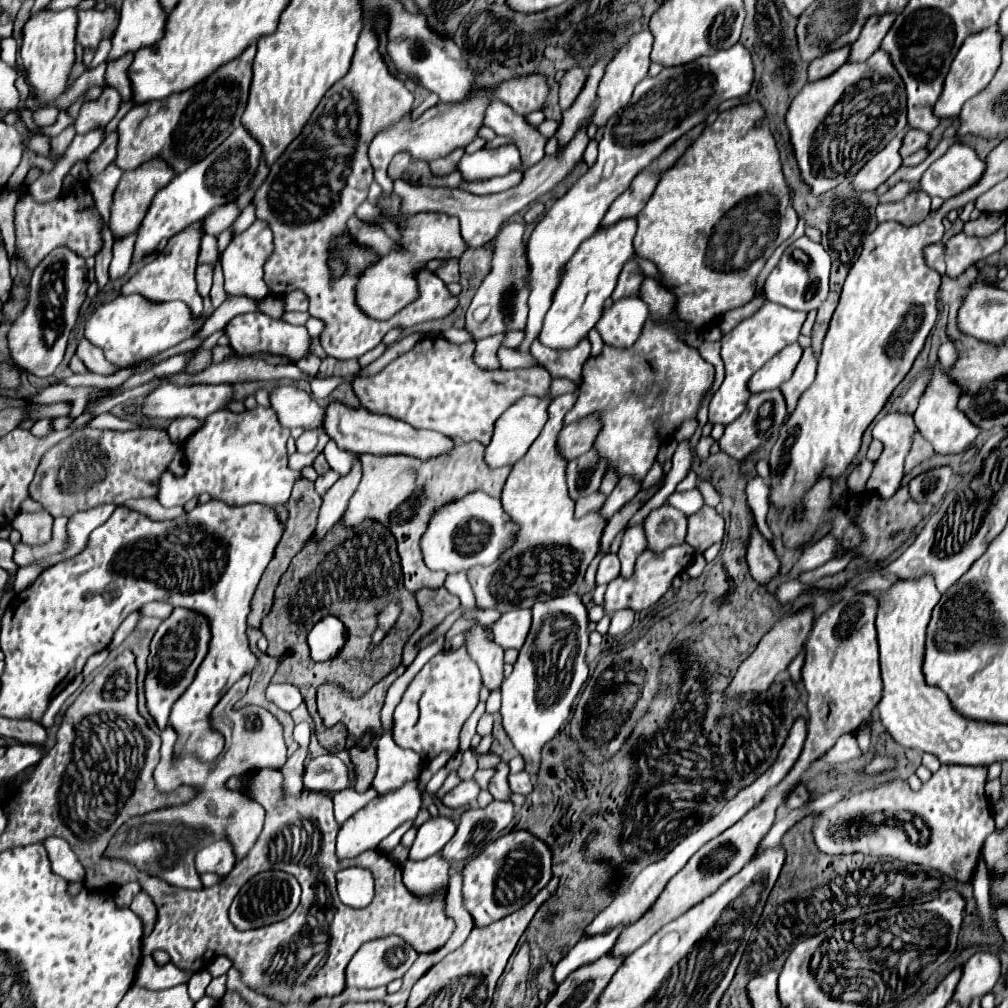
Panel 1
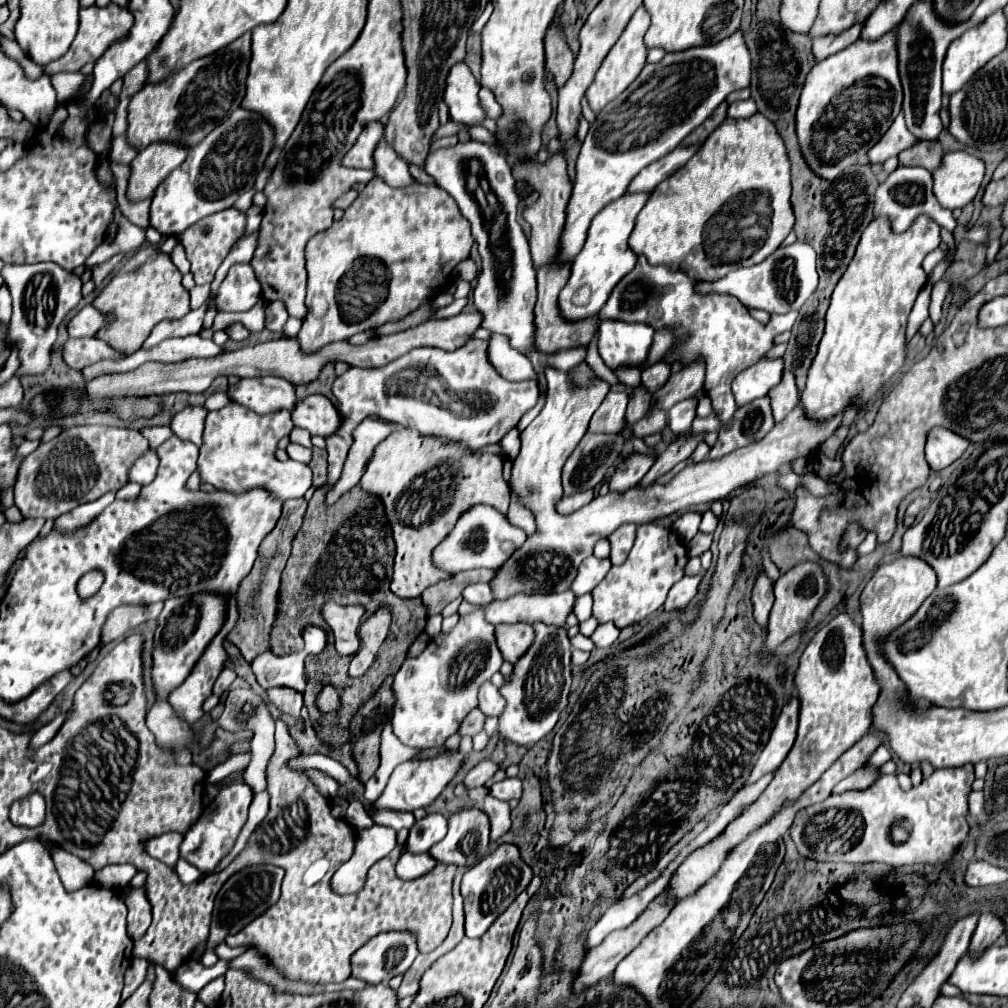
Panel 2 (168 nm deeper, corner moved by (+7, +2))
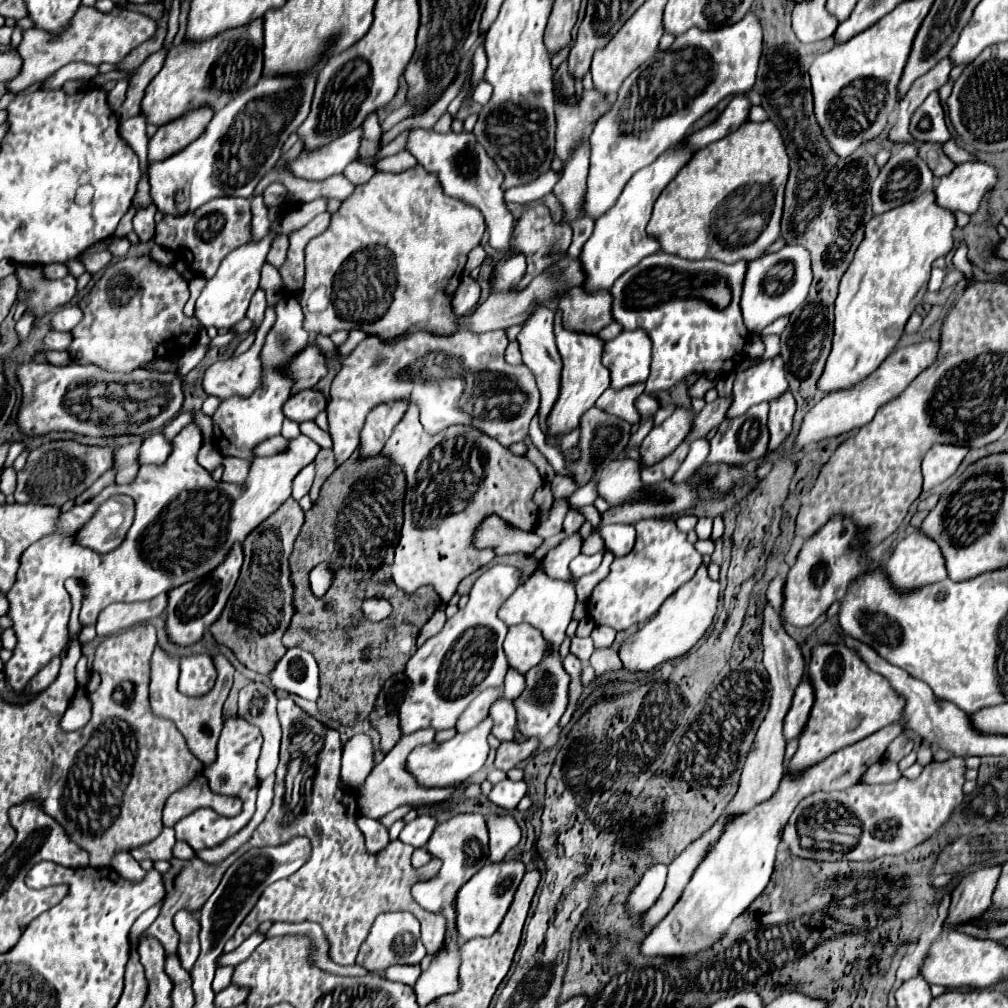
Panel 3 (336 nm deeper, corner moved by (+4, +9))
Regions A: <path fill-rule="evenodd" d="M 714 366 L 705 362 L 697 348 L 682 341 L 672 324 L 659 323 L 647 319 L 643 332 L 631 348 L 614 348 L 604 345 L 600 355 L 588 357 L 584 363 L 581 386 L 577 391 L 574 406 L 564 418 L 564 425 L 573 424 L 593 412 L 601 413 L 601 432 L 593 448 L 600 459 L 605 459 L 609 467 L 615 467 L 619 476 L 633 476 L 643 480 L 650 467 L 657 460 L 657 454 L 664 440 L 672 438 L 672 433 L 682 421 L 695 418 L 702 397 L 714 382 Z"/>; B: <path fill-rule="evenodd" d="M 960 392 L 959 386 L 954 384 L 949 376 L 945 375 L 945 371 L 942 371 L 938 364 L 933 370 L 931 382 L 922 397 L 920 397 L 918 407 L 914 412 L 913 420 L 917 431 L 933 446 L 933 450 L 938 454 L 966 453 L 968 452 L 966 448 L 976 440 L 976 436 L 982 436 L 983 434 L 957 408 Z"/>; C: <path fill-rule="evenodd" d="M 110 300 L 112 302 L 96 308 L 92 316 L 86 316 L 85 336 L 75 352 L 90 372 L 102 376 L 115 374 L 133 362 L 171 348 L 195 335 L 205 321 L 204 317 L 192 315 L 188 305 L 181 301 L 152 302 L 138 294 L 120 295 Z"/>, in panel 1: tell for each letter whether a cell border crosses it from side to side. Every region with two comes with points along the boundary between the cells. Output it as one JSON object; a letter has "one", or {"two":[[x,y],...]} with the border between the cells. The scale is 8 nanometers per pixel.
{"A":"one","B":"one","C":{"two":[[84,337],[97,346],[103,353],[103,356],[118,369]]}}

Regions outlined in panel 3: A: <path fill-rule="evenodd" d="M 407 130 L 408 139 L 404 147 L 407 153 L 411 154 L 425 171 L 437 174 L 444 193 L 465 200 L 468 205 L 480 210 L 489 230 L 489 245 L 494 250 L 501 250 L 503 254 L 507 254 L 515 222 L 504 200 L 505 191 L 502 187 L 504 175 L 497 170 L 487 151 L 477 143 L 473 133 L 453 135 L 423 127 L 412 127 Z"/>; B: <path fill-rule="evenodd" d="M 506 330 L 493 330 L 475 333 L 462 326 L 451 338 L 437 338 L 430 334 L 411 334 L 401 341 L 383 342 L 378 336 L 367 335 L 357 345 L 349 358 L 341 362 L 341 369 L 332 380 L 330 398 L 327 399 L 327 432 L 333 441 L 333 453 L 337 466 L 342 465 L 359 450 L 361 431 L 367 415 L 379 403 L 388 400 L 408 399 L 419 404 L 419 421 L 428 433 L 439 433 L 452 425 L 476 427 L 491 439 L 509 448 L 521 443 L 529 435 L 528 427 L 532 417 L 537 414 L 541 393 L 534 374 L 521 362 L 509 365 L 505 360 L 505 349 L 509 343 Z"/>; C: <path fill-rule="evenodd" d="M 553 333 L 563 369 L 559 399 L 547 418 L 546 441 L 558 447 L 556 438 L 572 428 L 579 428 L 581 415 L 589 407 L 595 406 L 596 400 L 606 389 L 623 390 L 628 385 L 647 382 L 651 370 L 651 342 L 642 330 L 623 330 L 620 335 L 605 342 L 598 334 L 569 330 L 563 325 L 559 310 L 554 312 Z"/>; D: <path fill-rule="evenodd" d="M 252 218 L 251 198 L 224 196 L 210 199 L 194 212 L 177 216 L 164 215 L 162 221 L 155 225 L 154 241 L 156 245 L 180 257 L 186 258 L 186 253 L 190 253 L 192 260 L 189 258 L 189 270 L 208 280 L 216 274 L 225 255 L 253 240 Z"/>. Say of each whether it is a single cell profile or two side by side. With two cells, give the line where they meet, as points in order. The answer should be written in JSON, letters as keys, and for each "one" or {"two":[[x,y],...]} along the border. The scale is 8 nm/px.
{"A":"one","B":"one","C":{"two":[[605,342],[600,361],[608,372],[609,387]]},"D":"one"}

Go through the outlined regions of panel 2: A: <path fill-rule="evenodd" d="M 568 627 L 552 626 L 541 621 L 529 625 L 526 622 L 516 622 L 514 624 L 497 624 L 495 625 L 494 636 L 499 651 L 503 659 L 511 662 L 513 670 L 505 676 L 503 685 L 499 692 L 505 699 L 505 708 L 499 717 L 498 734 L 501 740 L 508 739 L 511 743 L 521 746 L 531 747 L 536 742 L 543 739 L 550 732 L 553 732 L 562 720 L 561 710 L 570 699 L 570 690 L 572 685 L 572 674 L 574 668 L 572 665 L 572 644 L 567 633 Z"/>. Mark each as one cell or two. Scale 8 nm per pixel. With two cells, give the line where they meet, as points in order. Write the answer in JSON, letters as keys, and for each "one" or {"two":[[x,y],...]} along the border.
{"A":{"two":[[532,625],[533,639],[514,663]]}}

